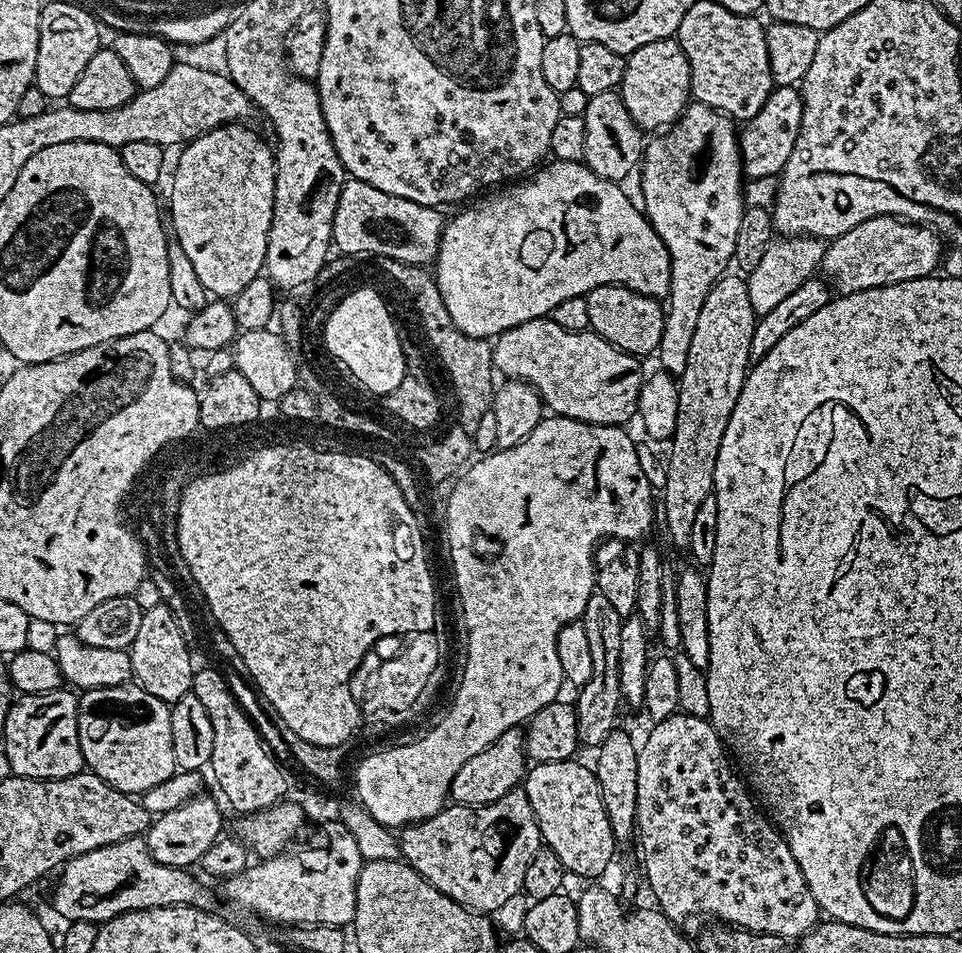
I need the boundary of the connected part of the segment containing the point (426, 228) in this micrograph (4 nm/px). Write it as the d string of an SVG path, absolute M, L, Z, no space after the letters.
M351 178L345 179L342 186L342 194L338 198L338 210L334 210L334 226L332 227L332 242L333 245L341 253L353 257L359 257L359 252L369 252L370 255L376 257L386 257L401 260L404 263L415 264L417 266L428 266L435 261L436 252L440 249L440 235L444 233L444 226L446 223L445 217L440 217L442 214L440 208L431 208L430 206L422 206L418 202L410 202L410 198L398 198L394 194L386 194L382 190L374 190L374 186L370 186L361 180L353 180Z

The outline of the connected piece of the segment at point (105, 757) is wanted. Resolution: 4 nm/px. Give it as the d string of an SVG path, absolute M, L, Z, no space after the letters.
M135 682L90 688L79 693L78 742L82 746L84 768L114 790L139 797L146 790L166 782L178 769L174 758L174 738L170 738L171 707L154 698Z

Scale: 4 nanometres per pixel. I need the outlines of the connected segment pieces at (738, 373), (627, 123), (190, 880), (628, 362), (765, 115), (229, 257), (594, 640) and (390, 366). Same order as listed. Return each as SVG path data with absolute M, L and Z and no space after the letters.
M725 274L719 282L706 294L706 302L702 305L702 314L698 317L698 326L694 330L694 339L690 342L690 354L686 361L686 370L678 378L678 414L677 425L670 439L672 449L668 452L668 469L664 472L664 524L668 527L668 536L681 550L687 549L690 542L690 530L694 527L694 514L702 507L702 502L707 496L713 495L712 483L714 482L714 462L718 462L718 446L722 446L722 434L726 434L726 422L730 422L730 414L734 414L734 406L738 402L738 394L742 394L744 380L748 377L750 367L750 342L754 342L754 326L758 319L754 306L750 306L750 294L747 283L739 275Z
M619 91L594 94L588 97L588 105L583 115L586 122L586 154L583 163L587 164L598 178L624 182L628 175L637 171L646 147L646 136L630 118L626 102L622 102Z
M144 836L126 838L122 842L114 842L114 846L102 846L98 850L78 854L78 858L68 861L59 872L56 889L52 892L52 908L64 922L85 920L99 926L105 924L107 920L113 920L134 910L154 910L162 906L190 906L203 912L216 912L218 908L215 894L203 884L205 881L199 875L191 876L193 873L187 868L162 866L154 862Z
M541 318L522 322L501 336L495 337L492 345L492 362L501 377L513 380L525 380L543 400L549 413L566 418L581 420L587 424L627 425L627 420L637 415L639 390L645 380L645 373L640 373L641 361L628 352L618 350L610 342L603 340L598 333L567 332L550 318Z
M782 84L773 87L770 98L766 98L766 106L754 114L754 118L743 121L739 129L740 161L744 164L745 177L757 180L767 176L779 177L786 166L786 158L790 158L790 150L794 150L794 142L798 142L798 130L802 126L802 106L804 99L799 87Z
M237 122L234 124L224 124L221 128L215 128L214 130L210 130L206 134L202 134L196 140L187 141L179 149L180 157L176 160L176 169L171 169L170 172L170 180L172 176L172 220L170 216L170 228L174 233L175 243L178 243L182 246L182 250L186 250L186 255L190 257L190 262L194 265L194 271L198 274L198 282L202 282L202 286L210 293L213 297L216 298L235 298L238 293L247 286L251 282L253 278L261 275L262 269L264 268L264 259L266 258L266 246L268 245L268 235L270 234L270 222L272 221L272 211L274 210L274 182L276 181L276 158L274 155L274 148L271 143L267 144L266 141L263 140L262 137L259 136L258 133L255 132L252 128L247 128L249 125L244 122Z
M593 594L590 602L586 602L586 610L582 617L586 630L586 639L590 645L590 655L594 661L594 674L590 674L590 682L582 686L575 693L574 707L578 718L578 732L581 743L587 747L598 748L612 731L615 731L616 718L619 708L622 708L622 699L619 690L619 654L621 653L621 633L623 619L606 602L606 598Z
M360 288L349 296L340 296L332 309L324 324L324 344L329 354L376 398L390 394L402 382L406 369L400 345L401 329L392 321L387 302L374 289Z

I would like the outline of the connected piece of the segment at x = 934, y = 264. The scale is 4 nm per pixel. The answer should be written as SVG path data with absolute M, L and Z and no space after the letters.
M875 216L835 237L824 249L820 268L831 287L843 294L931 276L941 264L942 240L931 228L902 220L899 216Z

